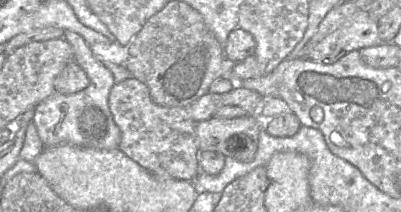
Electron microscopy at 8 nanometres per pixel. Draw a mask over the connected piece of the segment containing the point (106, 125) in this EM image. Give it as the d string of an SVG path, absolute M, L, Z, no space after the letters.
M65 31L63 38L71 45L74 60L84 70L90 83L82 91L66 95L54 92L35 107L33 123L44 147L70 144L95 149L116 149L121 132L109 108L108 98L116 83L113 73L98 59L85 40L76 32Z

